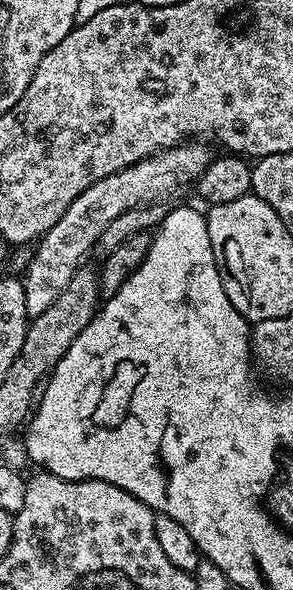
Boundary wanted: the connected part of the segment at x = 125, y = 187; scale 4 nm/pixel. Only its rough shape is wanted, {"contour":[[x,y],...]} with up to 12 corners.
{"contour":[[186,142],[87,186],[36,243],[29,317],[67,290],[99,234],[168,201],[214,157]]}

